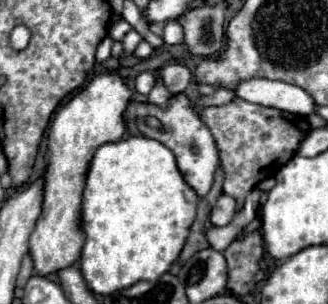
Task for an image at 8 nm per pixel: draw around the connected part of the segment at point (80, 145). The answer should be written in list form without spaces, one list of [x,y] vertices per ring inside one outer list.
[[[117,74],[95,76],[79,94],[55,112],[49,128],[49,158],[45,172],[43,212],[31,234],[31,258],[37,276],[51,276],[73,266],[81,258],[85,236],[79,230],[81,192],[91,158],[101,144],[117,142],[125,134],[123,112],[129,106],[131,90]]]

